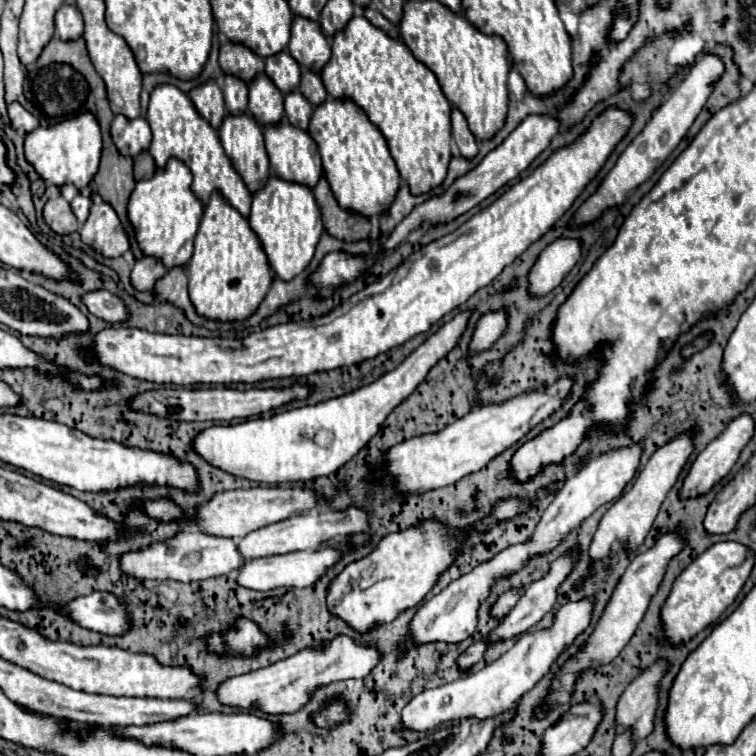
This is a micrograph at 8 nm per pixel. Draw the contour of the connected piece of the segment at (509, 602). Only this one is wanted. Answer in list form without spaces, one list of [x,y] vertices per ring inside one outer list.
[[[514,586],[514,588],[506,590],[504,594],[500,594],[498,600],[490,606],[490,616],[492,616],[494,620],[502,620],[504,616],[508,616],[508,612],[516,606],[516,602],[518,602],[520,596],[524,594],[524,590],[526,590],[524,586],[522,586],[522,588]]]

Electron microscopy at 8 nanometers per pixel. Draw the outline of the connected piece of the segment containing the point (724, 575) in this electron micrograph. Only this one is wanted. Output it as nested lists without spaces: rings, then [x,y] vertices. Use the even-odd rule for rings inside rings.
[[[716,542],[706,552],[696,556],[692,564],[676,578],[672,592],[662,606],[662,622],[668,642],[688,642],[708,624],[716,622],[722,612],[736,600],[744,582],[748,580],[754,566],[754,552],[740,542]]]

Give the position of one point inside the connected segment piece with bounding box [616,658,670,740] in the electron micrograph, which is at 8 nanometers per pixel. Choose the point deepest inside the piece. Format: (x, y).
(637, 708)

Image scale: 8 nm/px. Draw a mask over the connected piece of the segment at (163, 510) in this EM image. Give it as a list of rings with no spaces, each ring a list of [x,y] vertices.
[[[146,500],[142,504],[142,508],[144,508],[144,512],[148,516],[152,516],[156,520],[164,520],[164,522],[182,516],[182,510],[174,502],[170,502],[170,500]]]

